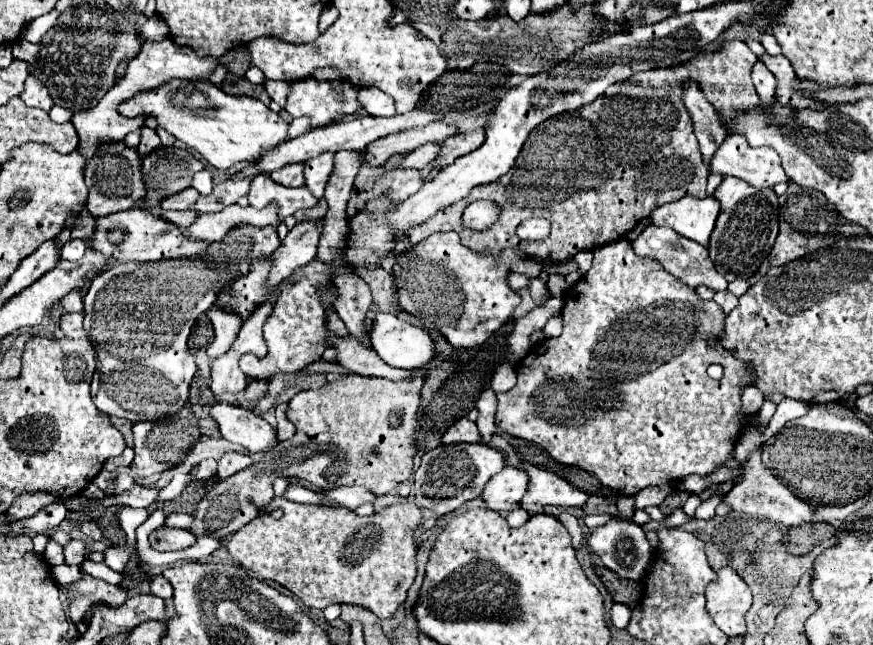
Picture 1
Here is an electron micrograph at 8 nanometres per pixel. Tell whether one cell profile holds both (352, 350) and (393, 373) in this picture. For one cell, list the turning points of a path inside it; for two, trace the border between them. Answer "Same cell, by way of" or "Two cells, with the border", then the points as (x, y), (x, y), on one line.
Same cell, by way of (367, 371)

